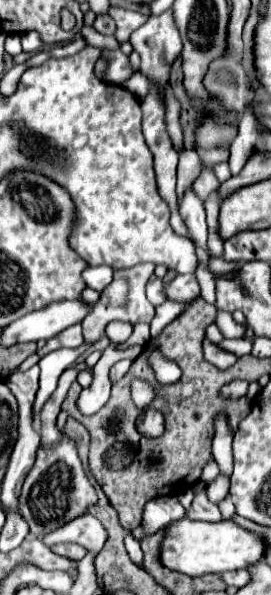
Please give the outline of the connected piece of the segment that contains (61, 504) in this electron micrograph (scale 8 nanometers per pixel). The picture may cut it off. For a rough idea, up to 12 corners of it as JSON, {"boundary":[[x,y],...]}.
{"boundary":[[84,361],[40,411],[42,443],[20,491],[30,535],[44,537],[96,503],[76,443],[56,417]]}

